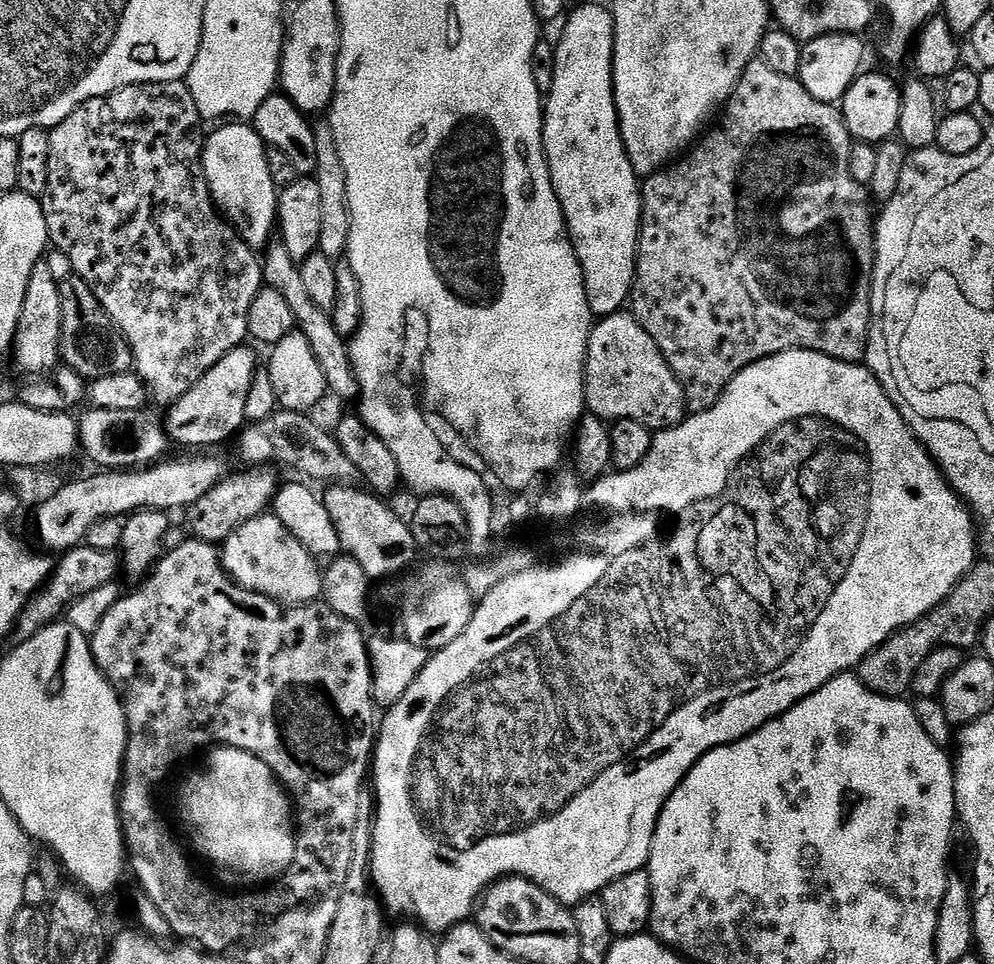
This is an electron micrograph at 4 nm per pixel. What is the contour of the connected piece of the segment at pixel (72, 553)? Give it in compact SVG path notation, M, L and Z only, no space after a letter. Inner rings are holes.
M81 546L63 553L55 561L52 574L43 588L20 611L14 629L15 639L23 642L34 638L34 634L38 634L43 628L49 628L51 624L57 623L77 600L86 598L88 594L94 594L94 590L102 590L102 586L117 583L116 575L121 575L121 572L122 556L119 551L94 550Z

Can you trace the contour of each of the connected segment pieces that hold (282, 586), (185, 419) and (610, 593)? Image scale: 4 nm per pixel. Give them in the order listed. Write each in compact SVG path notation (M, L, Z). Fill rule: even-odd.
M273 514L259 516L238 526L222 545L222 559L224 569L236 584L285 606L319 601L324 591L322 568Z
M248 346L230 350L189 392L182 394L182 398L178 398L178 402L167 409L166 431L169 441L173 445L185 444L188 448L196 448L192 450L208 450L211 449L208 448L211 444L220 444L223 440L230 439L232 435L233 439L245 427L246 397L250 394L250 382L254 382L257 367L256 356Z
M790 350L766 358L762 362L754 362L754 366L742 370L731 380L728 389L720 395L713 408L689 415L672 428L657 431L652 437L650 454L646 454L644 461L634 466L634 470L605 474L589 488L592 489L589 492L587 489L583 493L582 500L586 508L596 516L589 518L588 524L592 528L586 529L581 534L580 540L586 547L593 548L596 552L572 552L569 556L554 561L553 564L541 563L498 582L498 586L494 586L494 590L487 592L477 603L470 626L466 626L466 630L462 630L462 634L454 638L450 646L433 651L429 655L422 674L414 678L410 690L402 694L399 702L393 708L387 709L385 716L388 717L385 720L383 717L379 725L378 735L374 741L374 759L370 764L370 784L376 797L376 815L372 822L372 883L385 909L391 915L393 912L394 915L400 916L396 918L411 918L423 925L429 933L443 934L451 930L455 924L465 923L466 916L463 916L463 912L475 913L478 901L484 893L497 880L503 880L506 876L526 878L549 892L556 900L575 906L603 892L610 882L626 874L641 871L650 858L654 830L660 812L666 806L672 791L684 781L688 771L705 754L714 748L721 748L723 744L732 744L735 740L741 740L743 736L757 732L761 726L793 708L802 698L817 692L823 684L830 682L835 676L855 669L864 657L870 655L878 645L887 642L895 632L907 628L916 620L933 612L978 560L978 528L968 505L948 485L948 479L936 467L936 461L932 459L924 445L908 431L904 415L894 406L894 402L886 394L875 374L863 363L847 364L810 350Z

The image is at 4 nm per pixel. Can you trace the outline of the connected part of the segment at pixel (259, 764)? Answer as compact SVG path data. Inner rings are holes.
M217 746L207 753L208 761L201 772L188 776L180 788L180 820L196 847L195 855L209 860L236 886L264 886L275 882L294 862L296 825L294 805L276 775L254 754L237 748Z

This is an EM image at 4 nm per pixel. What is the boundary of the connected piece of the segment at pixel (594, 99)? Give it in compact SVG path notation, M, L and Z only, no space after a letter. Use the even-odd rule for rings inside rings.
M584 4L574 8L563 21L560 41L557 39L554 44L554 86L550 86L544 100L544 156L548 160L554 194L558 194L564 211L568 237L584 271L588 305L593 317L603 318L621 311L632 295L636 251L640 245L642 184L624 149L620 116L616 113L616 87L612 85L614 18L605 5L603 8L600 4Z

